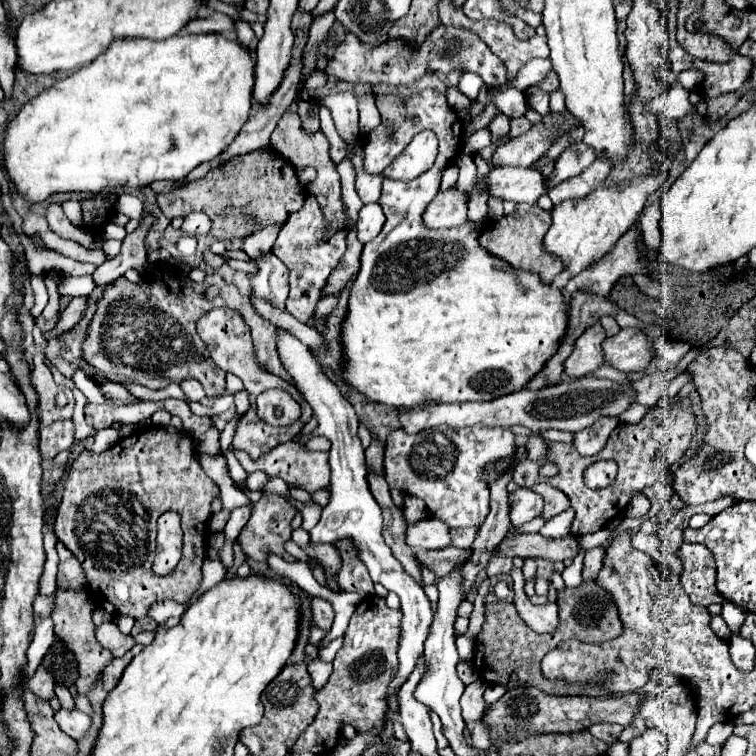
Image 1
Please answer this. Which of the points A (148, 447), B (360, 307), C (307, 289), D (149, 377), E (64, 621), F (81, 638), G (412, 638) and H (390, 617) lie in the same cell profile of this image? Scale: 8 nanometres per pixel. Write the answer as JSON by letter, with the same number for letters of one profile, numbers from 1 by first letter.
{"A":1,"B":2,"C":3,"D":4,"E":5,"F":5,"G":6,"H":7}

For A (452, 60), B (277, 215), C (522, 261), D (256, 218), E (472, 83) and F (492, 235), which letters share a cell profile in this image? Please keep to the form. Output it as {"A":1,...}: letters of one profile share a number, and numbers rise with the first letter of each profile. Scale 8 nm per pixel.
{"A":1,"B":2,"C":3,"D":2,"E":4,"F":3}

